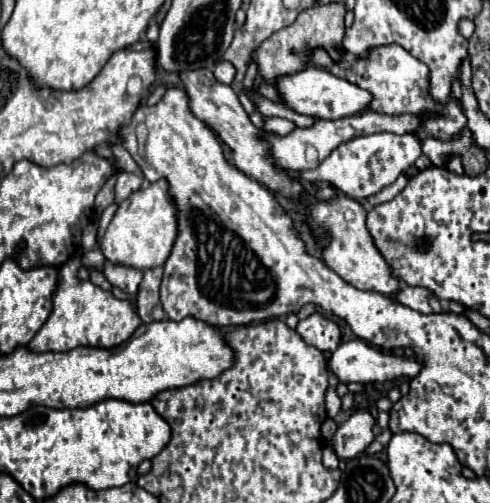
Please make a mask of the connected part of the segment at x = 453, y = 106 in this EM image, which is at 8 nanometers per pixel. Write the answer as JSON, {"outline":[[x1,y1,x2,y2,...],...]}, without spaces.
{"outline":[[397,43,373,47,373,49,369,49,367,57,357,57,353,61,349,61,345,57,341,61,333,61,323,47,315,47,309,51,309,65,325,69,325,71,329,71,341,79,347,79,353,85,369,91,373,97,367,107,369,111,385,113,385,115,405,115,405,113,419,115,421,123,419,123,419,129,413,133,419,141,425,141,429,137,443,139,443,141,457,139,461,135,461,131,467,127,467,117,465,117,459,101,457,99,449,99,447,103,435,101,429,93,429,79,431,79,429,67]]}

